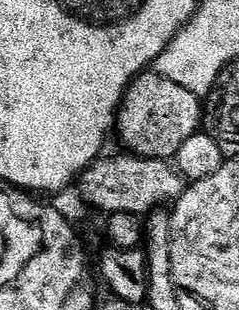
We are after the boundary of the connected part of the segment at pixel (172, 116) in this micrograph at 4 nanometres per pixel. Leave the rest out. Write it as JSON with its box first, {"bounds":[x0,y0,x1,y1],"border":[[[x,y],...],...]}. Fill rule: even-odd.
{"bounds":[116,72,204,160],"border":[[[143,72],[131,82],[122,97],[122,105],[116,115],[116,138],[123,142],[125,149],[139,158],[161,158],[174,160],[180,152],[180,146],[193,134],[203,129],[202,115],[204,113],[203,99],[197,98],[188,88],[180,88],[176,80],[168,80],[153,72]]]}

